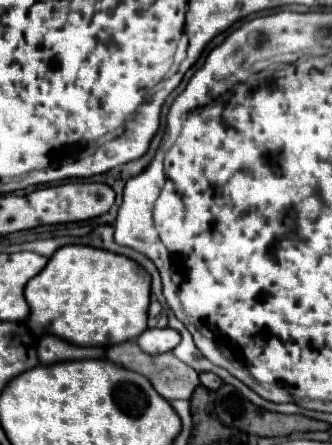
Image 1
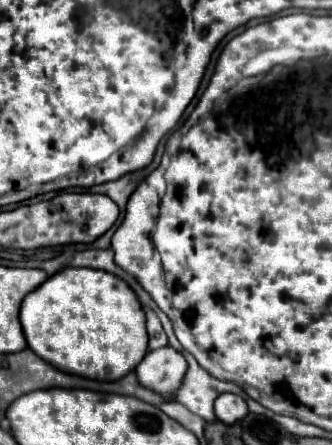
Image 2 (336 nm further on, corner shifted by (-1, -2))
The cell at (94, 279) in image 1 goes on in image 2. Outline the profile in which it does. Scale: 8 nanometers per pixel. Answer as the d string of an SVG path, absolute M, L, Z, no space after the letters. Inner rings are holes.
M62 268L26 294L20 322L28 348L68 374L114 382L148 352L146 318L134 290L104 270Z

